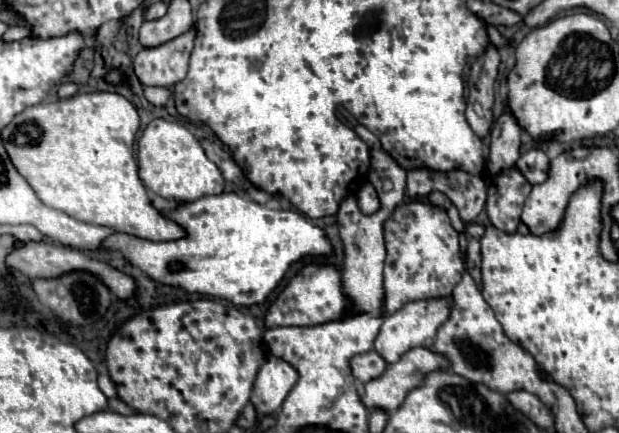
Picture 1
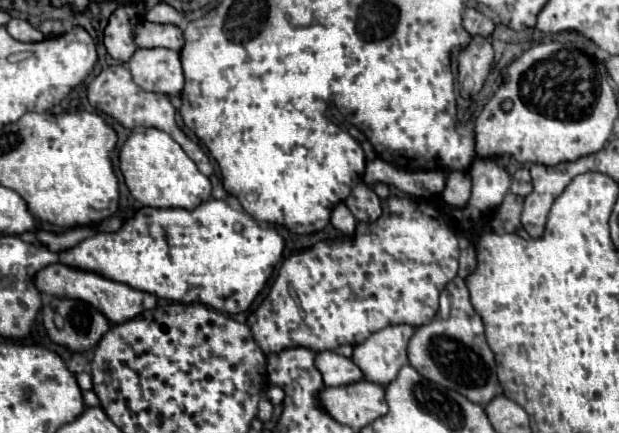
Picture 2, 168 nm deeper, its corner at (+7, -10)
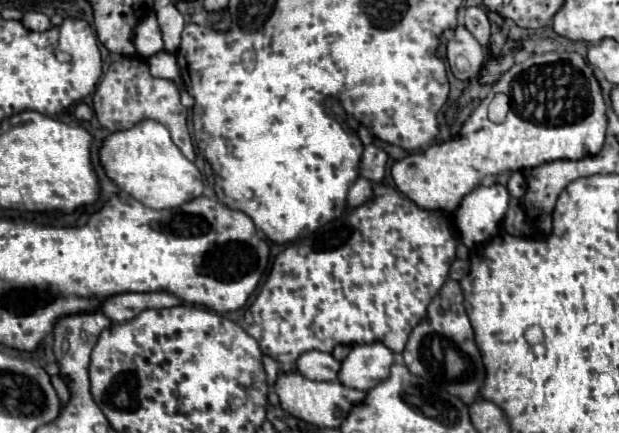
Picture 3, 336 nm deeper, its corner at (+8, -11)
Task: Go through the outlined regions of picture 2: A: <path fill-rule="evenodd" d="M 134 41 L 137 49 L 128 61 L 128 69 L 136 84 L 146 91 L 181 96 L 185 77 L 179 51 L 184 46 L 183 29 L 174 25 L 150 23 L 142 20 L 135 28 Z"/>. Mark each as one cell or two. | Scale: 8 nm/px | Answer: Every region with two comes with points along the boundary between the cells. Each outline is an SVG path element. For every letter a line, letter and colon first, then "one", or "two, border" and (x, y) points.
A: two, border (137, 48), (165, 47), (178, 52)

